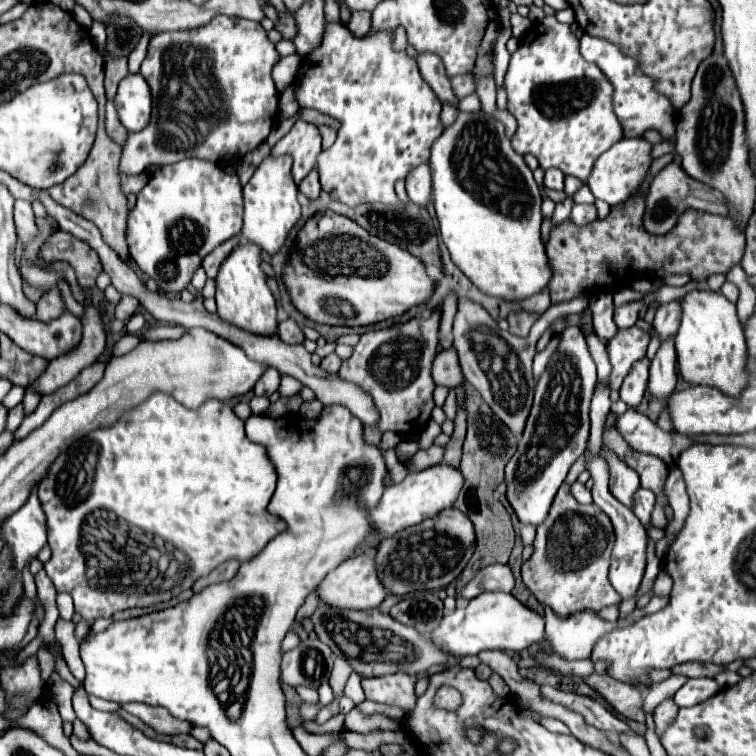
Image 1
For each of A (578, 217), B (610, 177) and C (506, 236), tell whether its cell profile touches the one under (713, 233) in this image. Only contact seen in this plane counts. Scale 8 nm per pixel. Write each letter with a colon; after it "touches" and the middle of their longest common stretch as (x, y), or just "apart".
A: touches (582, 225)
B: touches (625, 199)
C: touches (549, 264)

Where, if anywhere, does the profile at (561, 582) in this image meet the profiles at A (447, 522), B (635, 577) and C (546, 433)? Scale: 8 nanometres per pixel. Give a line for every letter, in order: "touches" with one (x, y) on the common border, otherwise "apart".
A: apart
B: touches (612, 549)
C: touches (551, 503)

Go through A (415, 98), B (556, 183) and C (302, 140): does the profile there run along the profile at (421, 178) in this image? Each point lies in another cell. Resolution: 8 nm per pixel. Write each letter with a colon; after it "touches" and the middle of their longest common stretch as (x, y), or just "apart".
A: touches (415, 167)
B: apart
C: apart

